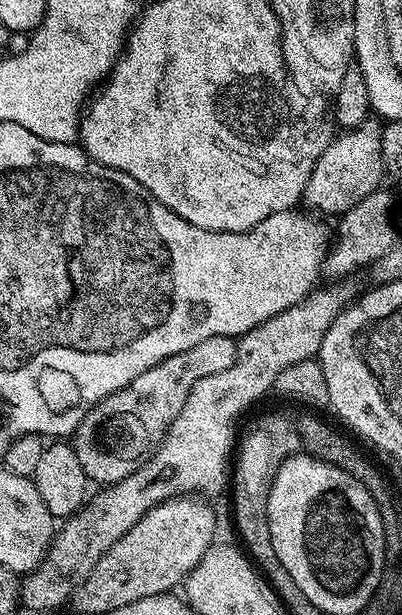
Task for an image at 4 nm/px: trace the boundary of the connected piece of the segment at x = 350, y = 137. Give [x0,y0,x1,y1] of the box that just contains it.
[302,117,385,217]

